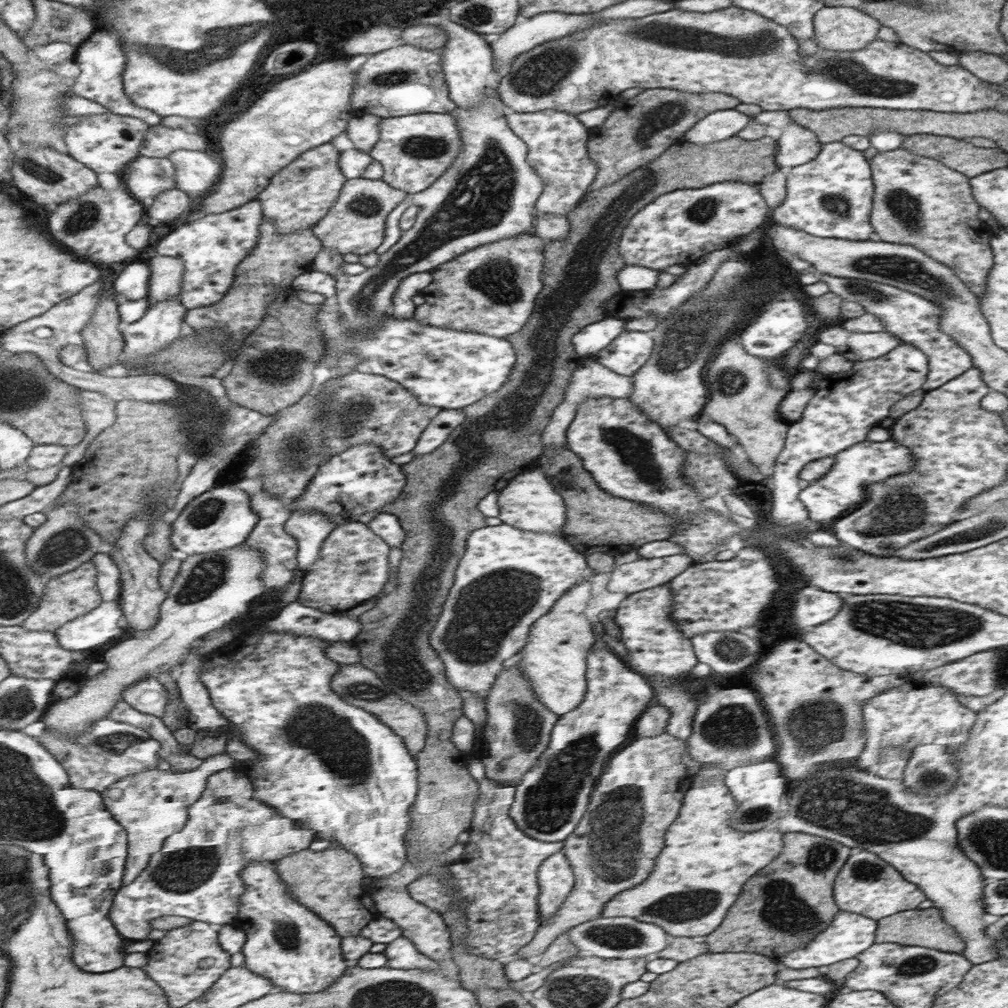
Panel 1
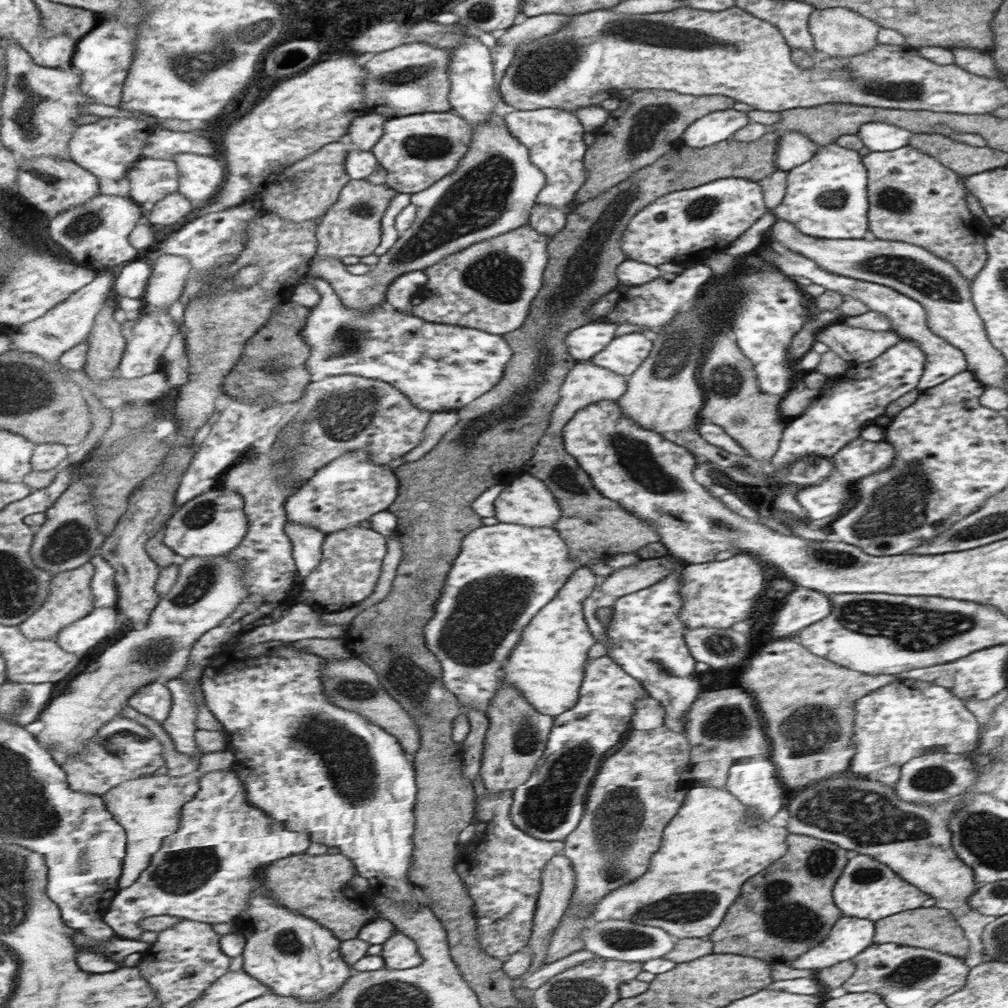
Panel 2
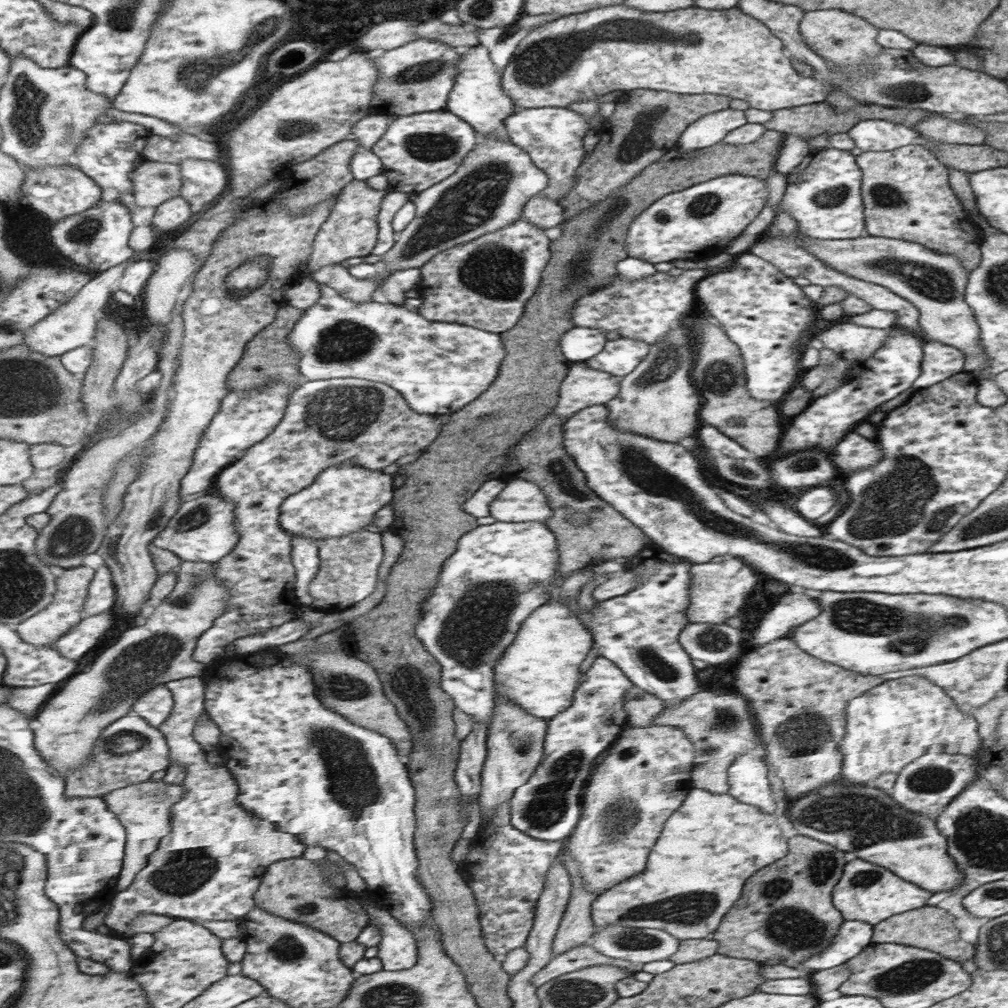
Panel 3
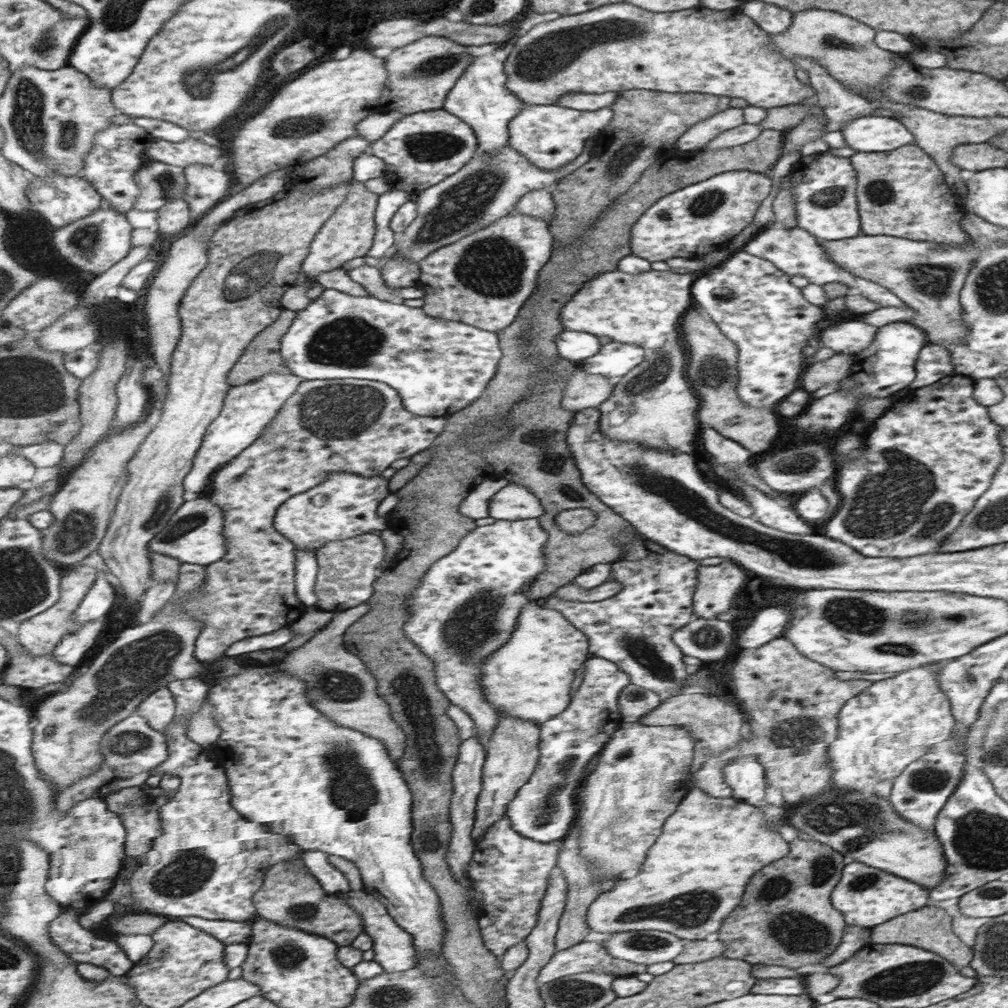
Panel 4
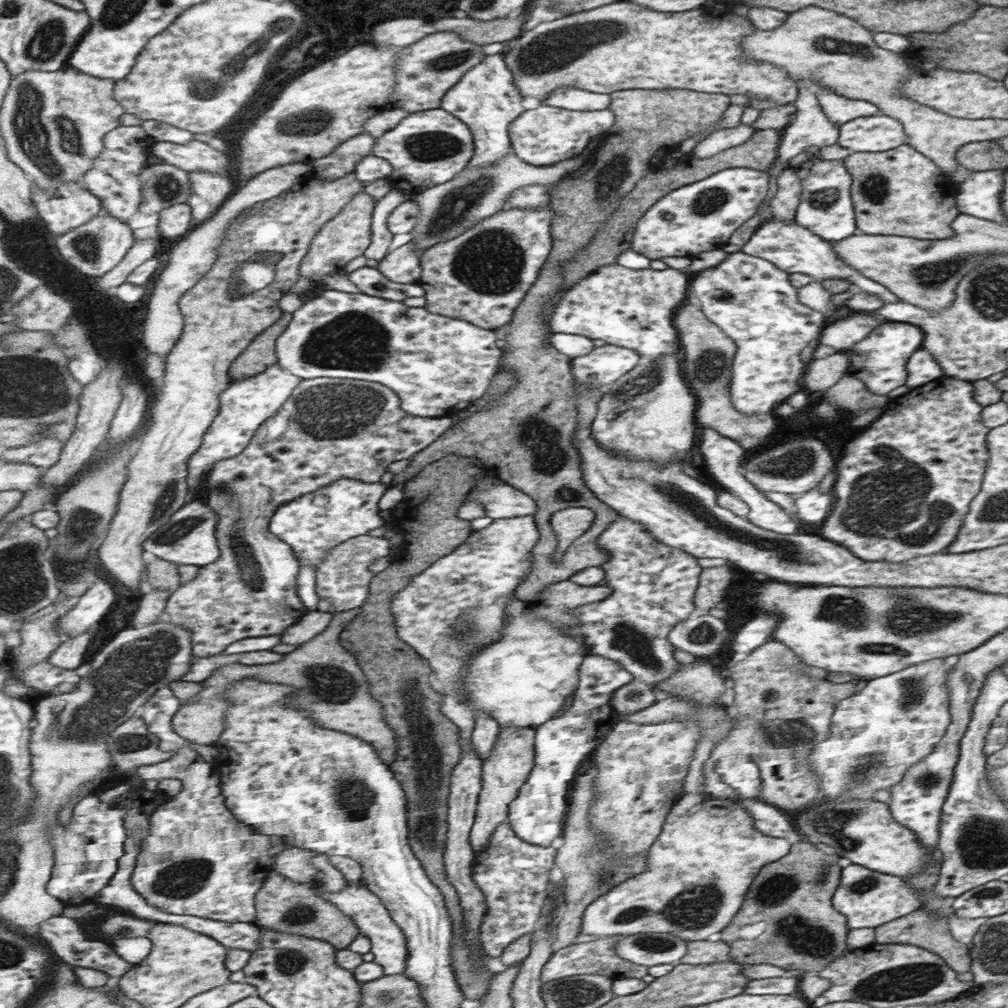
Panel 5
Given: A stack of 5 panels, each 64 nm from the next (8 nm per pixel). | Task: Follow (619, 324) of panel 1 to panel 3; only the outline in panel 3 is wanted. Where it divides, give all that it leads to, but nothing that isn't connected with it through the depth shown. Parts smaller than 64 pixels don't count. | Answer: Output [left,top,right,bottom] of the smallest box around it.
[561,328,606,363]

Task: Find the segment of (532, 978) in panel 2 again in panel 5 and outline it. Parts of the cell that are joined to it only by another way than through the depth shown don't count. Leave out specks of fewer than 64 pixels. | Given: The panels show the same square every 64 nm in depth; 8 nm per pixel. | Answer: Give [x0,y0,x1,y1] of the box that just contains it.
[541,937,649,984]

